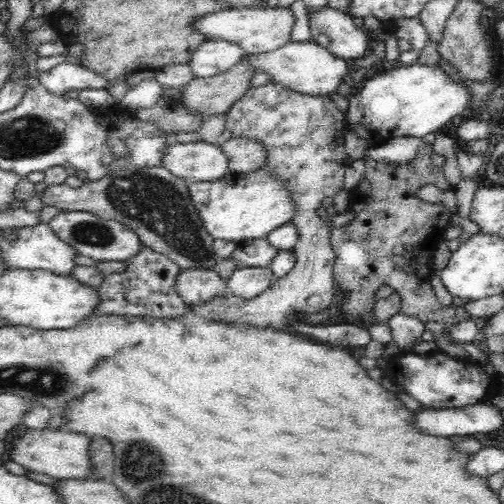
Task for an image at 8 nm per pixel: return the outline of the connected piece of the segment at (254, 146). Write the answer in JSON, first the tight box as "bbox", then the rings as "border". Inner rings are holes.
{"bbox":[216,137,266,174],"border":[[[231,137],[216,145],[227,158],[228,170],[232,174],[256,171],[266,160],[264,145],[250,137]]]}

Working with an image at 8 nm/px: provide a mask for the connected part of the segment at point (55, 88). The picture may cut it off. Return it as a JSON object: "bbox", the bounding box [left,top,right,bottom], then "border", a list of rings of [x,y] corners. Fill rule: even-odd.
{"bbox":[32,63,112,96],"border":[[[62,63],[52,70],[32,73],[41,78],[44,88],[52,92],[54,96],[62,96],[70,90],[80,91],[84,88],[107,90],[112,85],[111,82],[108,83],[108,80],[104,80],[100,73],[82,68],[78,64]]]}

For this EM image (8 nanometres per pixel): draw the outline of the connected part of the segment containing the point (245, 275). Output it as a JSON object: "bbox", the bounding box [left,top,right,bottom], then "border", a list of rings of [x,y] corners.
{"bbox":[227,267,274,300],"border":[[[270,267],[266,268],[237,268],[227,279],[227,288],[230,293],[242,300],[251,300],[268,289],[274,281]]]}

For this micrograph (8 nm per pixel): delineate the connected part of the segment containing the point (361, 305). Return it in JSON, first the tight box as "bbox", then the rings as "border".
{"bbox":[328,143,485,330],"border":[[[423,143],[419,146],[418,150],[419,154],[415,156],[415,159],[413,161],[410,161],[409,163],[390,163],[389,161],[374,161],[374,160],[366,160],[366,171],[362,178],[362,181],[352,190],[349,192],[349,204],[348,209],[354,210],[352,211],[352,215],[350,217],[350,220],[342,226],[331,228],[330,234],[329,234],[329,241],[331,244],[331,247],[333,248],[333,251],[335,252],[335,265],[333,266],[333,280],[334,280],[334,287],[336,287],[336,302],[334,304],[330,304],[330,308],[328,309],[328,312],[334,311],[338,312],[340,314],[341,321],[350,321],[351,319],[354,320],[354,322],[360,322],[362,318],[366,318],[368,314],[373,310],[374,304],[378,298],[376,298],[376,294],[382,286],[387,286],[388,288],[391,288],[391,290],[396,293],[400,297],[400,308],[401,312],[408,316],[416,316],[418,319],[420,319],[420,322],[426,323],[428,322],[440,322],[442,326],[450,326],[454,324],[458,324],[458,322],[462,322],[464,320],[473,320],[476,321],[478,329],[481,330],[481,325],[485,324],[485,320],[483,319],[476,319],[470,317],[466,311],[460,307],[455,307],[454,305],[442,305],[440,301],[438,301],[438,297],[436,297],[436,293],[432,290],[431,284],[430,284],[430,278],[431,278],[431,264],[430,260],[433,257],[433,252],[436,250],[436,246],[438,246],[438,243],[442,240],[444,231],[447,229],[448,226],[452,224],[452,214],[450,212],[450,209],[448,207],[444,206],[442,203],[429,203],[428,201],[424,201],[422,198],[418,197],[418,191],[428,185],[434,185],[438,190],[441,190],[442,192],[446,192],[452,187],[447,182],[444,175],[442,175],[442,167],[437,167],[432,163],[432,157],[434,150],[432,149],[431,145],[428,145],[426,143]]]}

